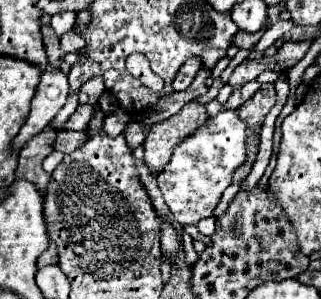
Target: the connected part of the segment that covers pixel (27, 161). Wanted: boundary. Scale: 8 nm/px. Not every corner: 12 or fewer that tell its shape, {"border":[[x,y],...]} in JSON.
{"border":[[48,127],[20,151],[16,177],[46,193],[50,175],[42,161],[52,149],[56,129]]}

